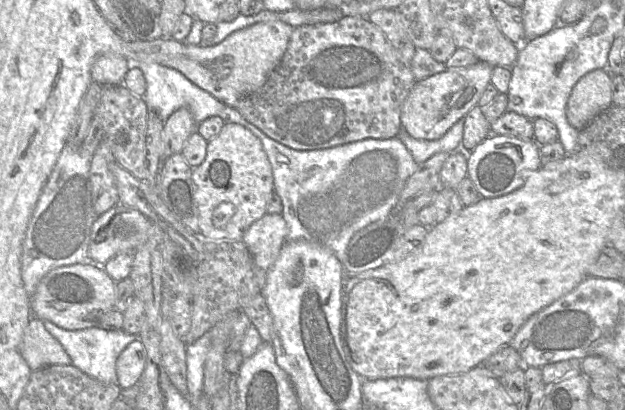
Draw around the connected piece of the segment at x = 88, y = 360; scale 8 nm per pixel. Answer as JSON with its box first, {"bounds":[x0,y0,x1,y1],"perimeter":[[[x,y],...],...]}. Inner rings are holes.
{"bounds":[43,320,139,384],"perimeter":[[[43,320],[43,324],[45,329],[62,345],[74,366],[88,376],[106,384],[118,382],[116,361],[131,342],[139,339],[139,335],[127,334],[123,331],[108,331],[98,327],[66,330],[48,320]]]}

